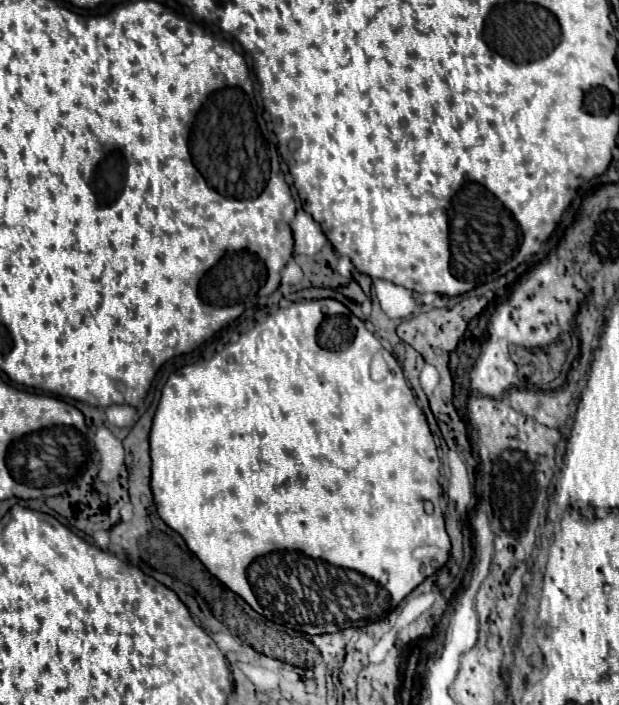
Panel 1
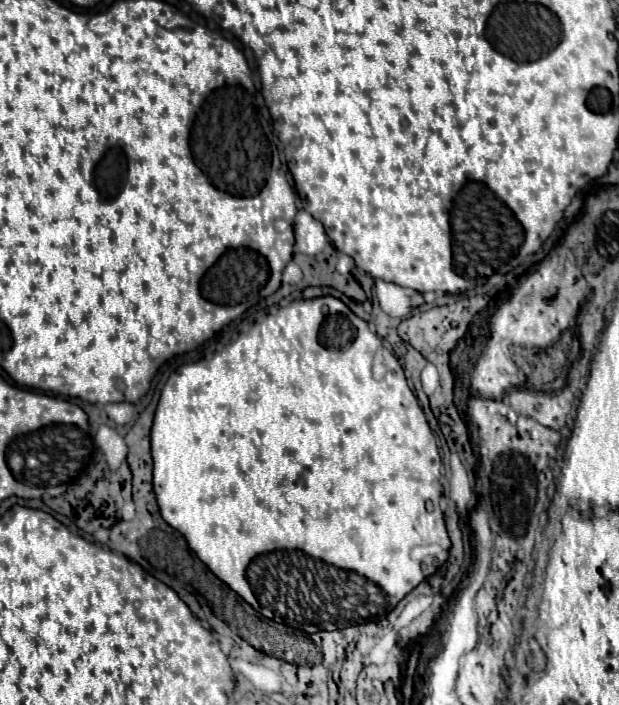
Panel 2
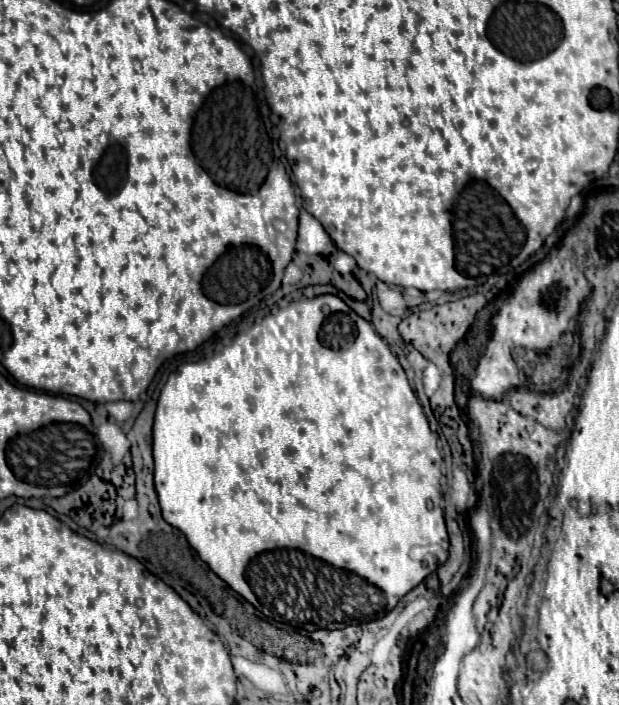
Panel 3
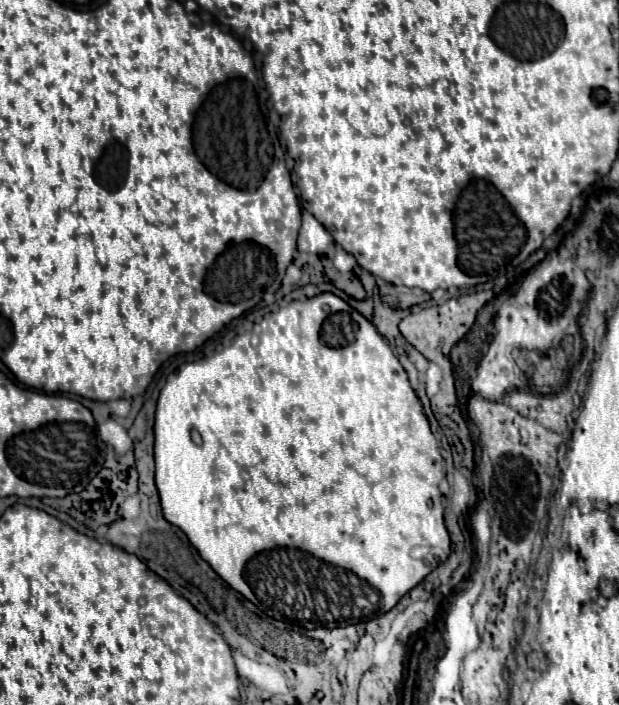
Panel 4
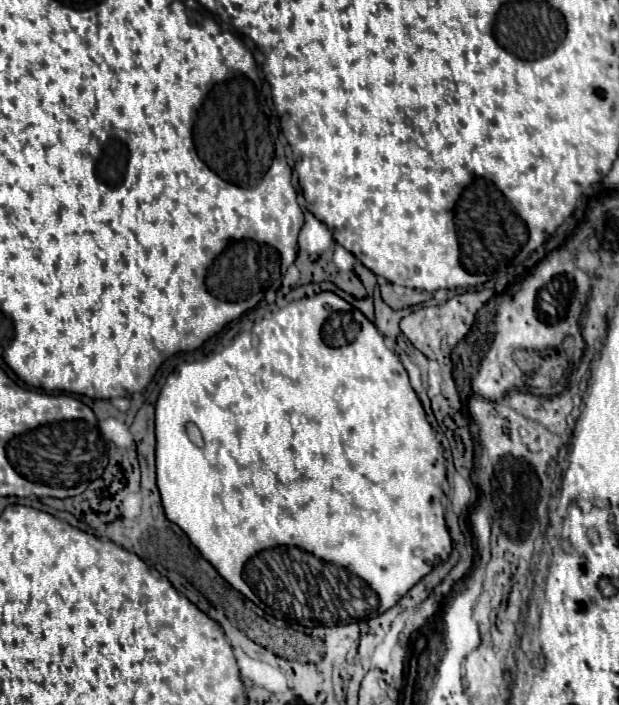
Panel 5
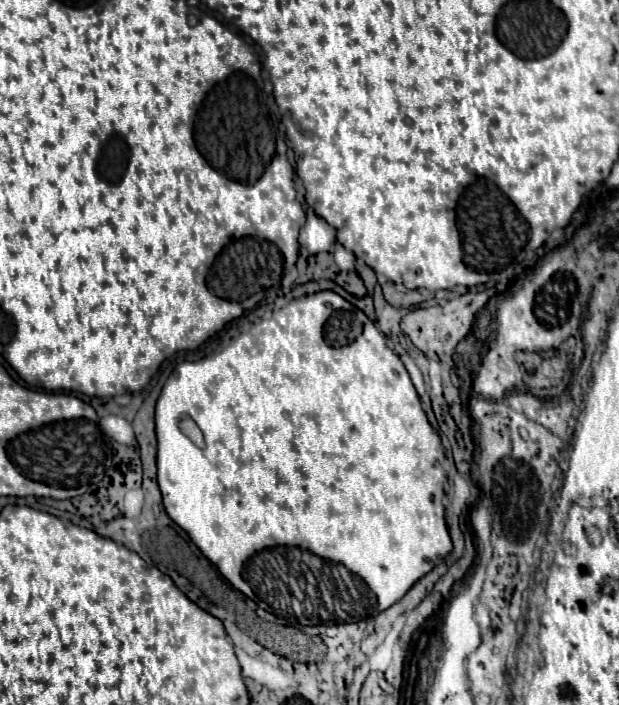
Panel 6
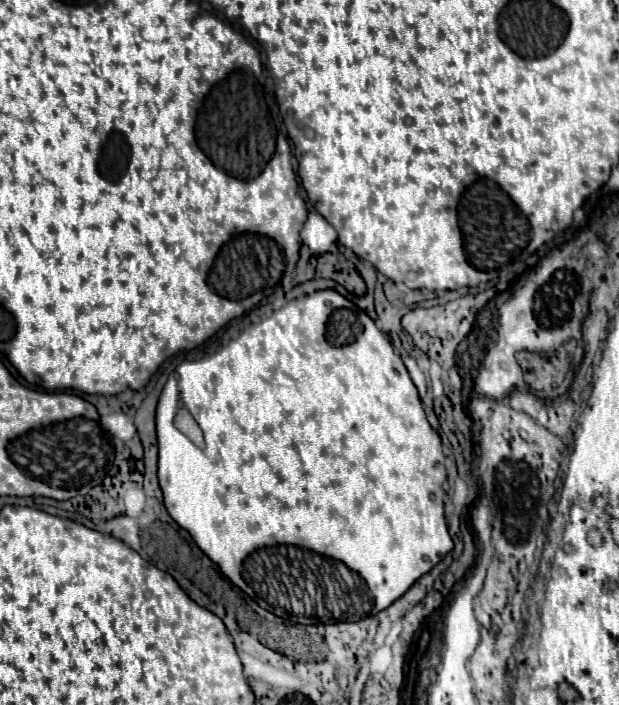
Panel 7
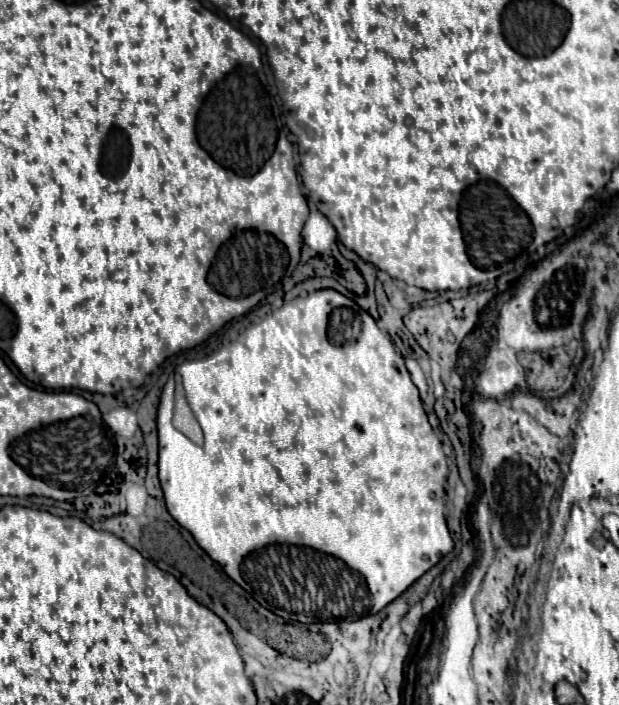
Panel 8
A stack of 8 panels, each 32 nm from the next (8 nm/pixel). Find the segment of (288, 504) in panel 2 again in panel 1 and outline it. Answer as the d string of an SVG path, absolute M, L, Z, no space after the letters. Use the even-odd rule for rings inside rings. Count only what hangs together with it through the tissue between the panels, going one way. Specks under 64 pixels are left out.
M304 300L294 302L292 306L275 306L274 314L263 307L258 308L248 319L231 322L217 336L208 338L198 348L188 352L188 355L198 356L198 350L201 352L198 361L192 366L180 367L176 374L170 374L162 390L150 432L150 488L158 516L184 538L186 546L198 556L198 560L212 576L226 584L234 594L244 598L260 616L276 624L290 626L296 632L316 636L324 632L332 634L346 626L362 626L382 620L420 582L424 582L446 564L450 554L450 540L444 530L444 516L440 508L440 460L434 438L402 374L400 364L380 344L380 340L364 328L360 318L356 318L336 300ZM376 354L382 354L388 364L388 376L382 380L374 380L370 376L370 362ZM424 502L434 504L432 514L424 512Z

